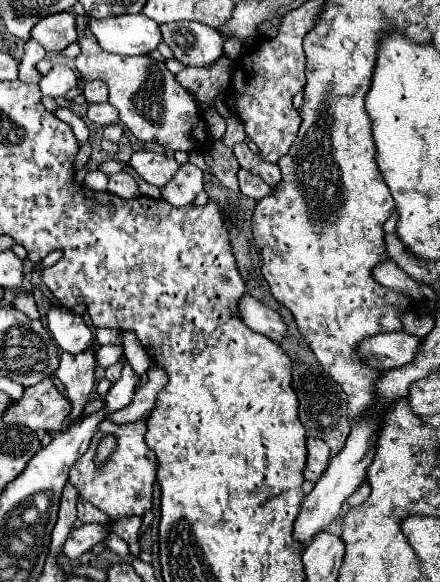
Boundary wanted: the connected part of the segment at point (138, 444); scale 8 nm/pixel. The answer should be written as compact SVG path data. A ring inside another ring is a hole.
M110 420L102 422L102 426L98 428L98 434L90 442L88 452L70 468L70 482L78 488L78 494L112 520L118 520L128 514L142 516L144 510L150 510L152 506L152 486L156 480L158 462L152 460L150 450L144 444L146 428L148 428L146 420L128 422L128 424L114 424ZM108 434L116 438L116 450L110 454L110 458L102 466L98 466L94 462L96 450L100 440Z

